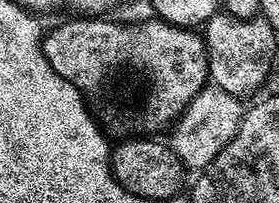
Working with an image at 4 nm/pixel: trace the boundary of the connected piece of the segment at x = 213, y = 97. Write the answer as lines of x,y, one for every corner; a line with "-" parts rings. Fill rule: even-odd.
214,87
200,89
172,126
173,138
168,138
167,144
186,170
206,169
211,159
215,159
215,155
227,147
229,140
236,137
242,116
243,105
238,98

